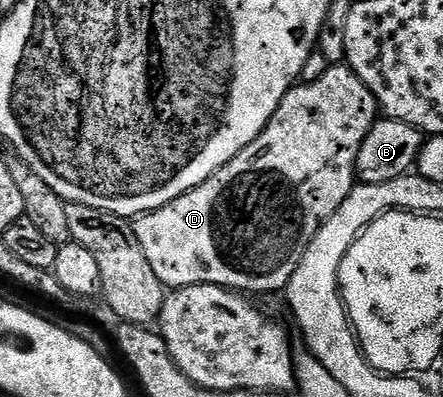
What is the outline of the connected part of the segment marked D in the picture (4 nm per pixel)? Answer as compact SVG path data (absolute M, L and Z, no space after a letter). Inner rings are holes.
M345 65L330 66L324 77L320 77L320 81L299 82L291 87L289 93L280 101L276 113L270 118L266 128L260 133L260 137L252 141L252 145L248 145L239 155L232 157L232 161L225 163L199 187L193 187L188 193L176 197L160 209L133 216L132 226L136 233L136 241L140 241L140 249L144 249L144 257L148 257L148 265L152 265L152 273L156 273L156 277L160 277L160 281L168 289L211 283L217 287L228 287L231 291L239 293L255 291L256 294L262 295L265 291L285 292L292 273L296 273L308 245L312 245L318 230L334 216L336 209L340 209L340 205L344 205L346 198L353 193L358 174L358 154L364 137L368 137L372 125L378 118L380 118L380 108L376 97L372 97L368 85L364 85L364 81L360 81L360 77L356 77L356 73Z

